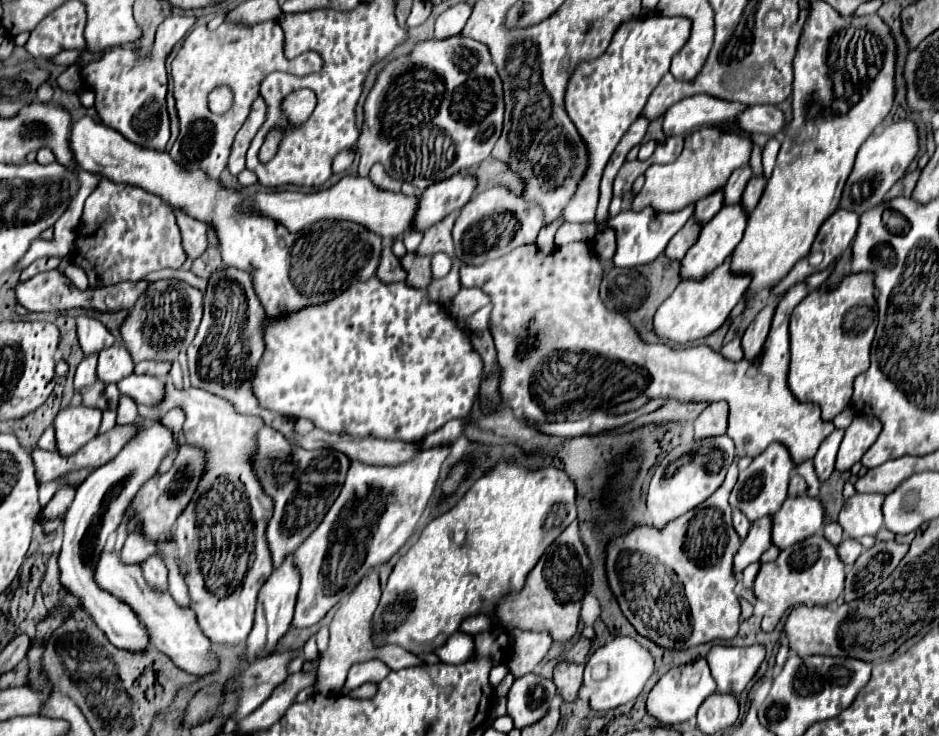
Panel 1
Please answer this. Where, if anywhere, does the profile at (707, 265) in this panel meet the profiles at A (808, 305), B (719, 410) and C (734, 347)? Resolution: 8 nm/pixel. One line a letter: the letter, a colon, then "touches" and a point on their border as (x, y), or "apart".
A: apart
B: apart
C: apart

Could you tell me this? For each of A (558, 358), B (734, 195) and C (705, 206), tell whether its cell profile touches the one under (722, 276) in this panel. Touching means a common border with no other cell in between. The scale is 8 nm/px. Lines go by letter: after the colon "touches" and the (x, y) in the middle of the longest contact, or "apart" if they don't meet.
A: touches (680, 345)
B: apart
C: apart

